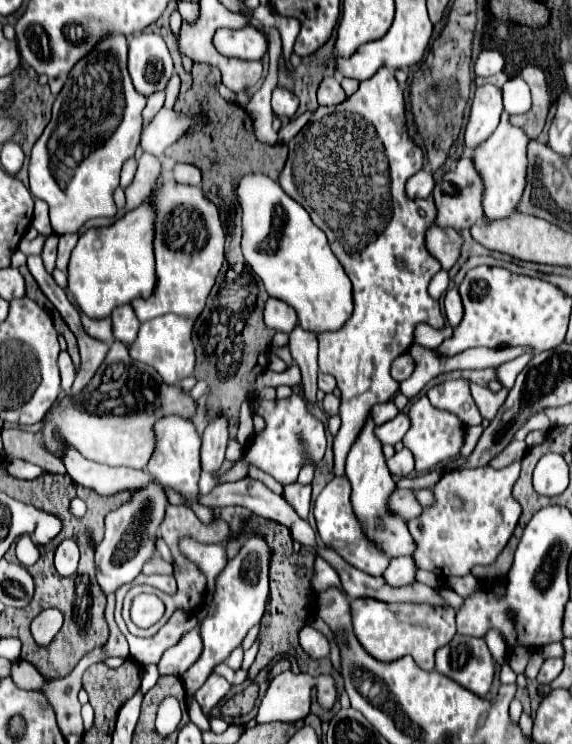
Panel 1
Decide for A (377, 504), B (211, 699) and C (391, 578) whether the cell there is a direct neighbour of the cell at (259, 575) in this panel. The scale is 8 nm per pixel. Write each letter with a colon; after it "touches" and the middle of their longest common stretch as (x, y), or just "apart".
A: apart
B: touches (201, 685)
C: apart

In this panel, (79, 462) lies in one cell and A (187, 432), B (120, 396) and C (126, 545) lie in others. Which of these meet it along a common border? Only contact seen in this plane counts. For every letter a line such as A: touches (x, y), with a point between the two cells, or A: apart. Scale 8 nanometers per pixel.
A: touches (149, 474)
B: touches (98, 462)
C: touches (143, 487)

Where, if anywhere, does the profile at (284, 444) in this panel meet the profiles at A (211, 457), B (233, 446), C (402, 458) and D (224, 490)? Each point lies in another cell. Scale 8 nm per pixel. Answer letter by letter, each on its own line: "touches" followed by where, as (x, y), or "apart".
A: touches (210, 473)
B: touches (241, 458)
C: apart
D: touches (221, 483)

